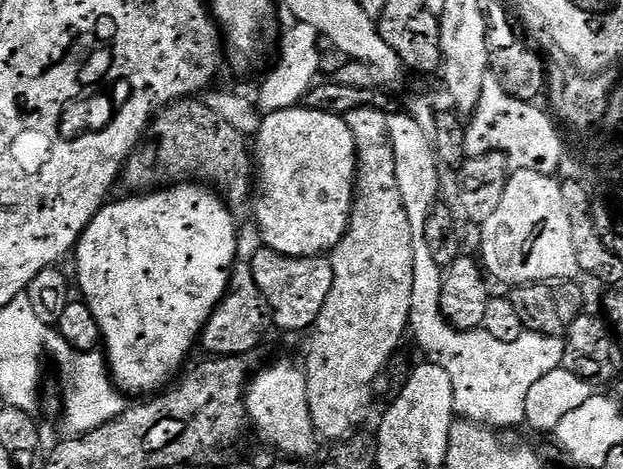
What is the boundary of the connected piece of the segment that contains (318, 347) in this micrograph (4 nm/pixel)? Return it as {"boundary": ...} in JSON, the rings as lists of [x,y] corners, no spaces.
{"boundary":[[[347,113],[344,116],[345,122],[351,127],[351,135],[355,135],[355,147],[357,148],[357,183],[353,194],[353,214],[349,217],[349,226],[339,239],[339,243],[331,250],[331,260],[333,263],[333,282],[331,283],[331,295],[327,295],[327,300],[323,305],[319,318],[310,334],[311,341],[307,351],[307,359],[303,361],[305,378],[307,379],[307,399],[308,410],[311,411],[312,425],[315,427],[318,436],[322,439],[329,439],[331,443],[337,443],[350,437],[357,430],[360,430],[370,411],[373,403],[373,389],[371,385],[384,369],[393,353],[396,351],[404,333],[408,332],[410,311],[411,311],[411,291],[415,287],[415,247],[413,246],[413,228],[411,219],[407,219],[407,211],[403,207],[403,193],[399,191],[399,179],[395,175],[395,151],[391,147],[389,138],[389,118],[385,115],[372,117],[361,113]]]}

